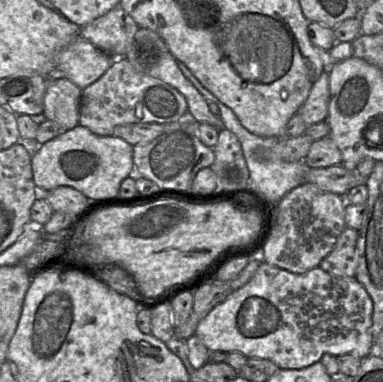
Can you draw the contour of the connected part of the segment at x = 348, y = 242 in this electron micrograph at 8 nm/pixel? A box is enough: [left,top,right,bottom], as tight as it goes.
[319,227,358,278]

